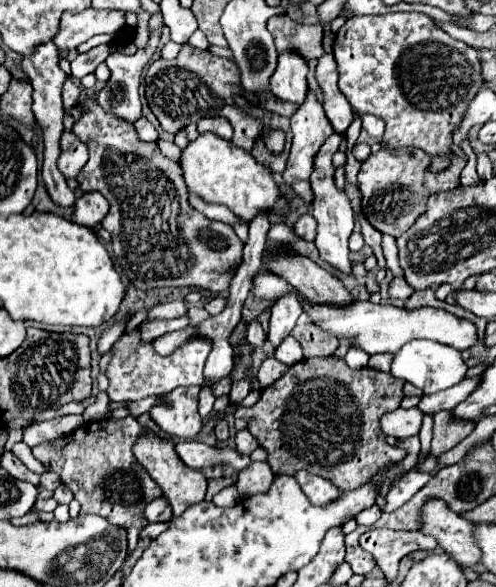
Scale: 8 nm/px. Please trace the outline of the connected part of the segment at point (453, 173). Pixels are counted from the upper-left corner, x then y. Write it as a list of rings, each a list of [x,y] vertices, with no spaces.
[[[411,146],[407,148],[381,148],[379,152],[371,154],[359,170],[359,188],[363,194],[361,208],[367,220],[385,234],[399,238],[409,226],[415,222],[419,214],[423,214],[425,202],[431,194],[451,190],[459,186],[459,174],[467,162],[459,156],[453,158],[451,166],[443,170],[443,174],[433,174],[429,170],[427,156],[421,150]]]

